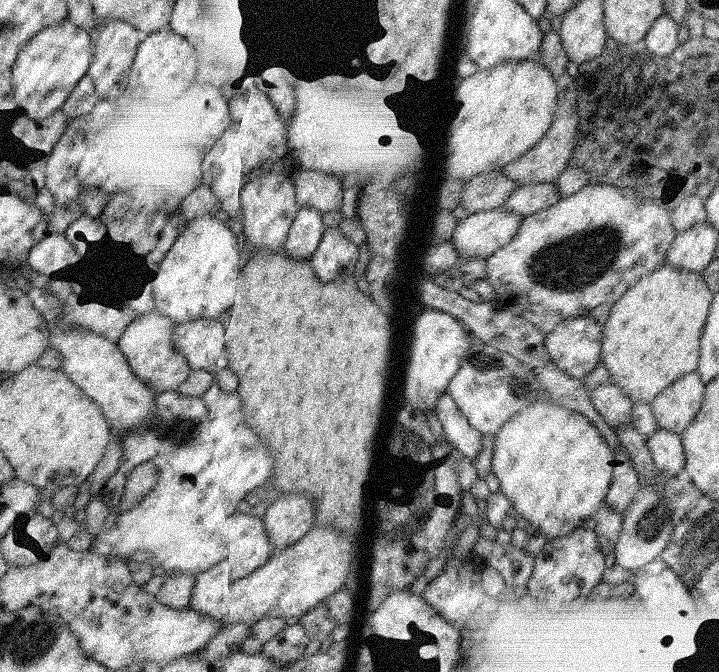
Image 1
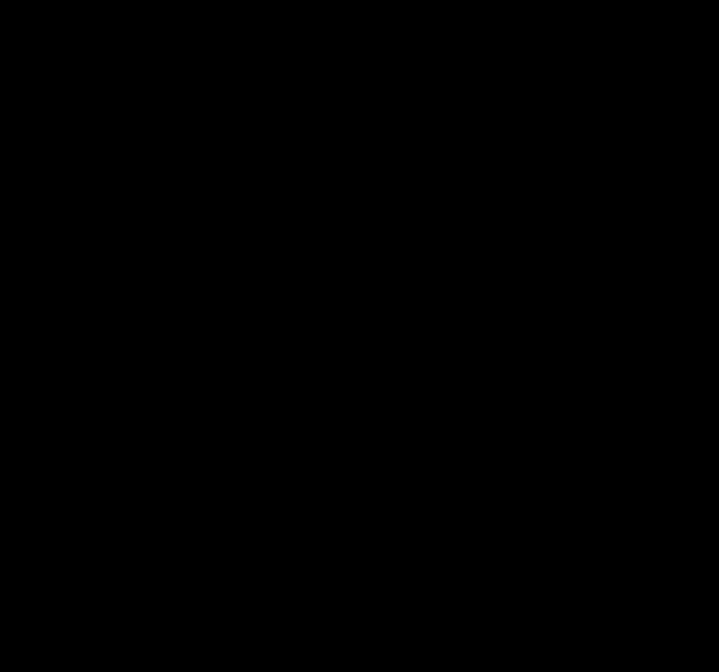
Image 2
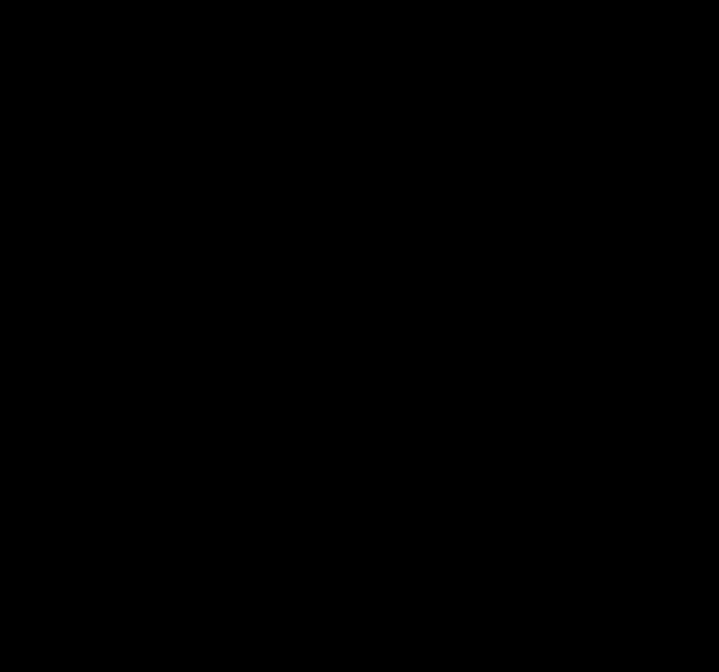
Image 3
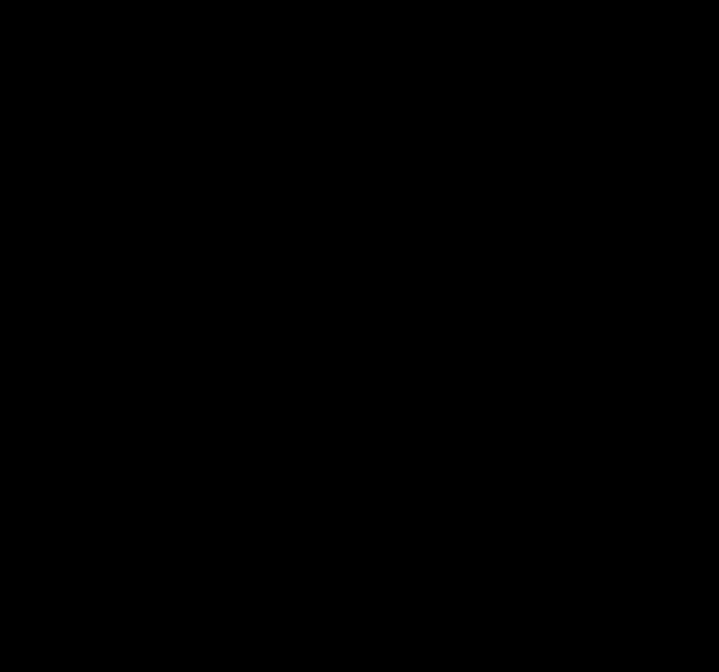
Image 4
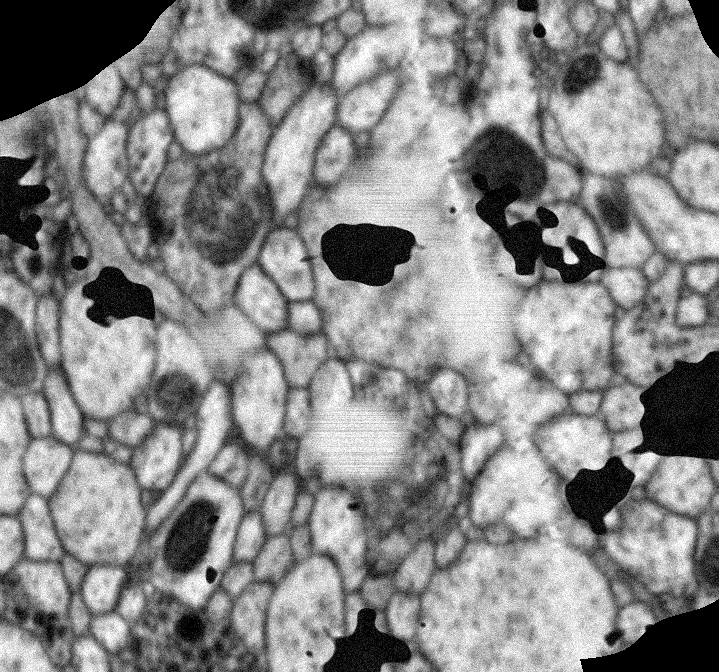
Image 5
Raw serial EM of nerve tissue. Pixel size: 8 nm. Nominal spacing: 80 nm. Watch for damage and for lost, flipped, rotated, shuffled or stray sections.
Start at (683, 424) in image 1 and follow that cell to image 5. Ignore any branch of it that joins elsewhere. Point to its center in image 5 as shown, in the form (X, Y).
(46, 460)

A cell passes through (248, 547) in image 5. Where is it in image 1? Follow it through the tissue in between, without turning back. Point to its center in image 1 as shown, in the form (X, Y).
(482, 233)

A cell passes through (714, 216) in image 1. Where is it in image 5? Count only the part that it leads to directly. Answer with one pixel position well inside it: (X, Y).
(111, 631)

